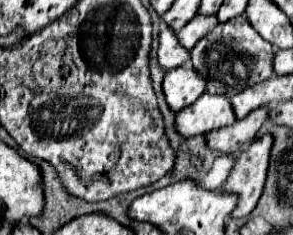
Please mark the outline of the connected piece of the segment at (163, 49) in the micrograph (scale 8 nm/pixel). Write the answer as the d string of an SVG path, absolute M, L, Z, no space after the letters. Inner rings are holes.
M161 24L159 36L161 36L161 40L159 40L157 56L159 56L159 64L163 68L171 70L171 68L177 68L177 66L189 62L189 50L181 46L177 34L173 30L169 30L169 26Z

